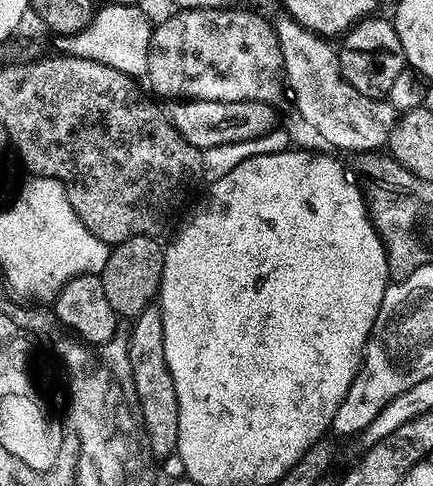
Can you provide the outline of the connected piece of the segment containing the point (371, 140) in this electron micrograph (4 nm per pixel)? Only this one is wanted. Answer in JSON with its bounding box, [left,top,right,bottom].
[277,17,397,151]

